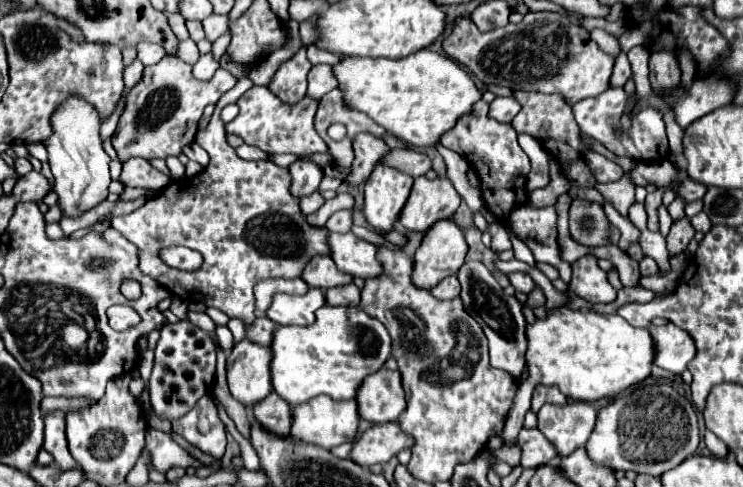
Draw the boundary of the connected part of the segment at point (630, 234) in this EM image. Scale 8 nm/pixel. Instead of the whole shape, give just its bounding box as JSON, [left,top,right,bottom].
[603,201,641,253]

